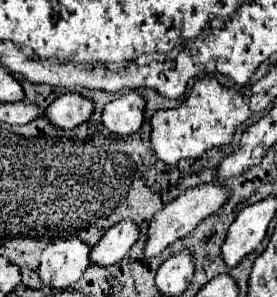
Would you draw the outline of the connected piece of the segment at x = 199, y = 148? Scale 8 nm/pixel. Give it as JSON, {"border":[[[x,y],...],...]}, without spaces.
{"border":[[[216,78],[196,80],[184,104],[172,110],[158,110],[150,118],[150,144],[154,156],[164,164],[176,164],[184,158],[198,158],[214,146],[230,144],[236,128],[250,118],[250,98],[238,90],[224,88]]]}

